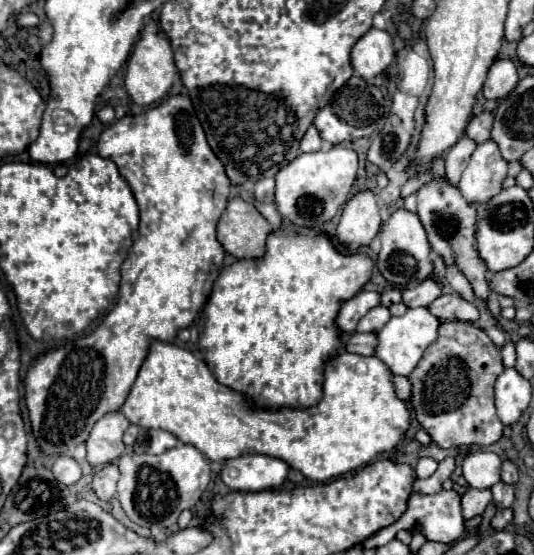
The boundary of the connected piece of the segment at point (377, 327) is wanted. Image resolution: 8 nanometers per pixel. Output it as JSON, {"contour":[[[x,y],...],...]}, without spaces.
{"contour":[[[379,305],[379,307],[375,307],[375,309],[371,309],[359,323],[357,323],[357,331],[359,333],[377,333],[377,331],[381,331],[383,327],[385,327],[385,323],[391,319],[391,313],[389,313],[389,309],[387,307],[383,307],[383,305]]]}

